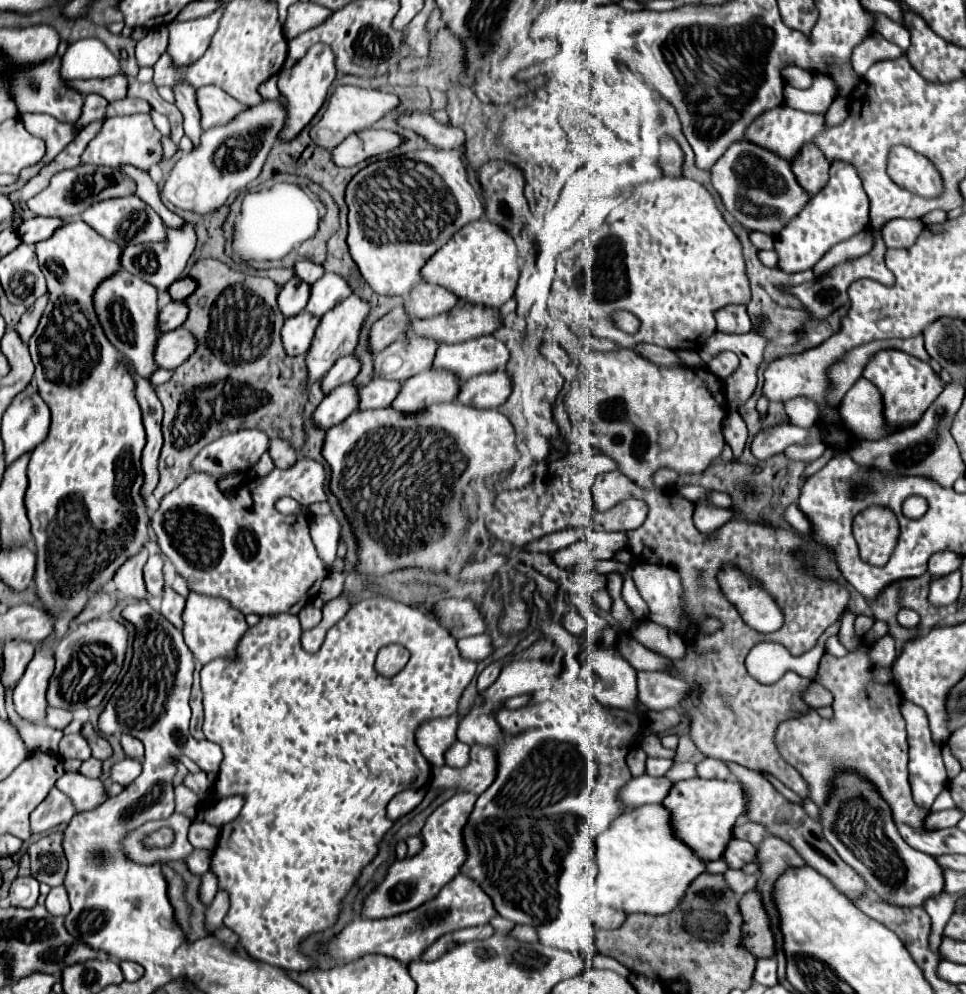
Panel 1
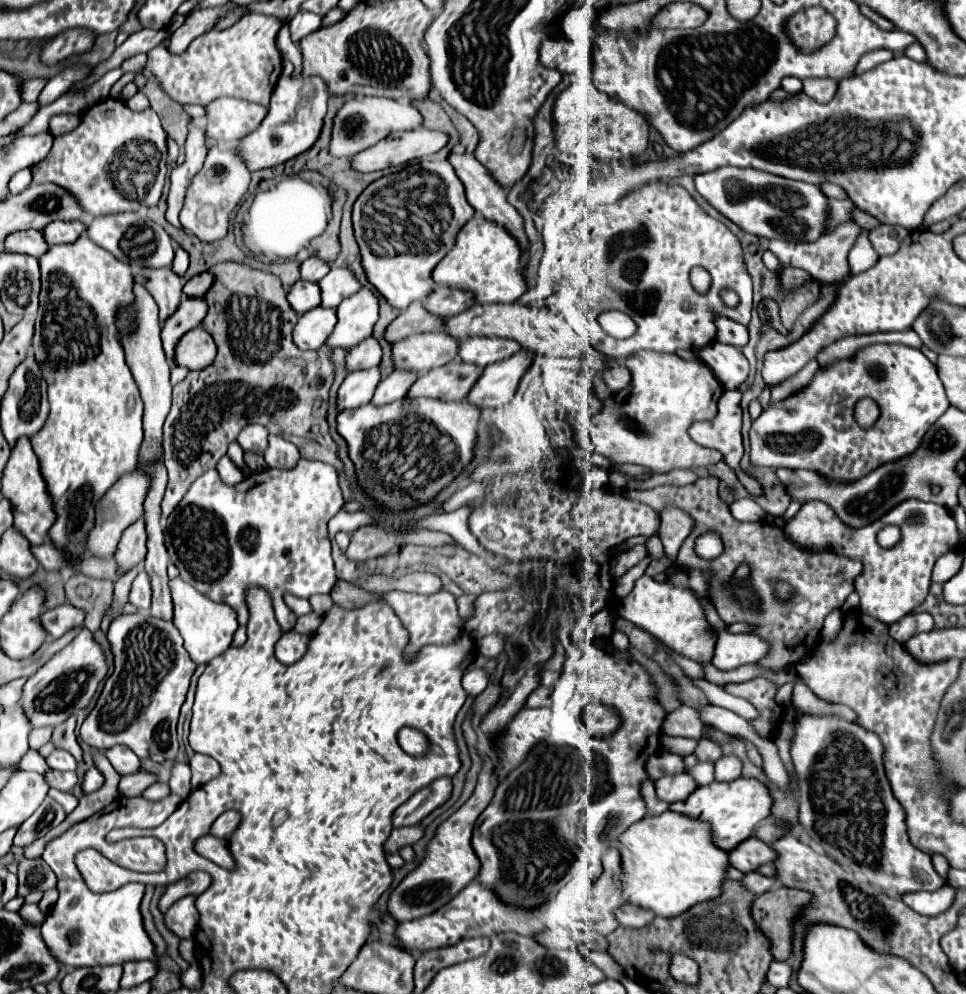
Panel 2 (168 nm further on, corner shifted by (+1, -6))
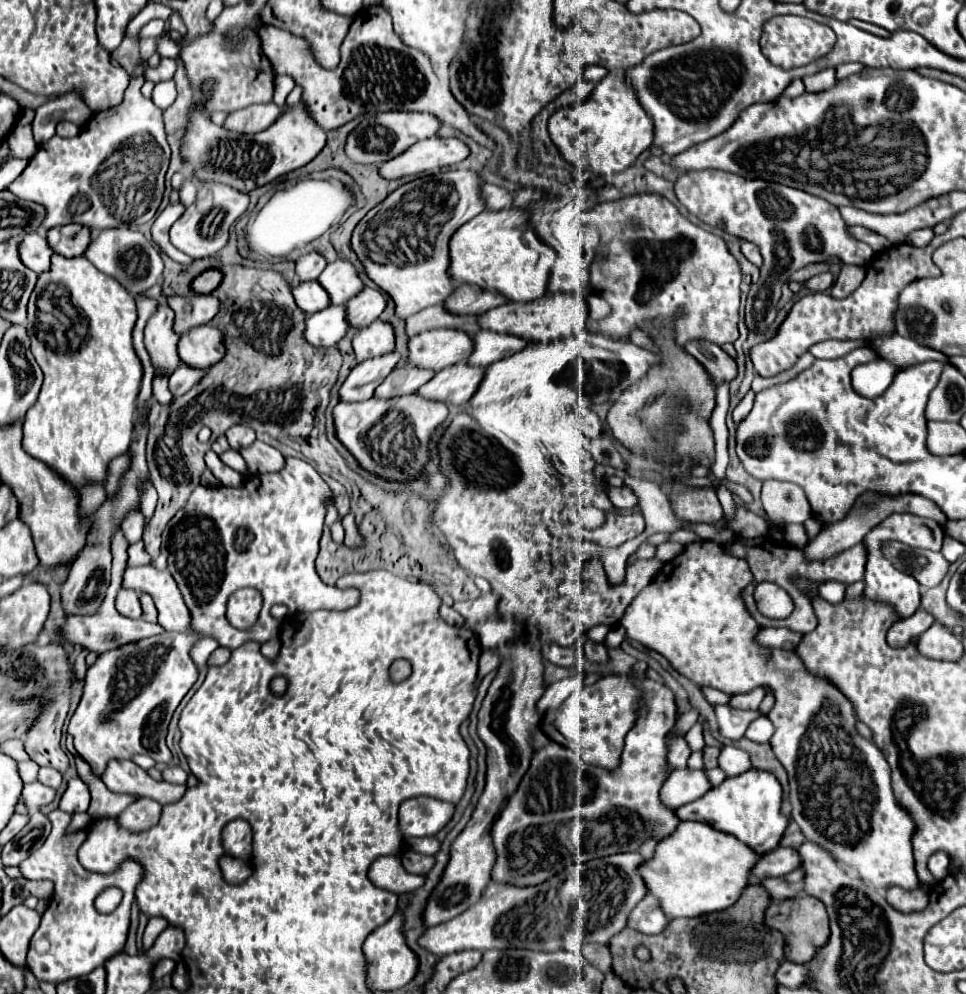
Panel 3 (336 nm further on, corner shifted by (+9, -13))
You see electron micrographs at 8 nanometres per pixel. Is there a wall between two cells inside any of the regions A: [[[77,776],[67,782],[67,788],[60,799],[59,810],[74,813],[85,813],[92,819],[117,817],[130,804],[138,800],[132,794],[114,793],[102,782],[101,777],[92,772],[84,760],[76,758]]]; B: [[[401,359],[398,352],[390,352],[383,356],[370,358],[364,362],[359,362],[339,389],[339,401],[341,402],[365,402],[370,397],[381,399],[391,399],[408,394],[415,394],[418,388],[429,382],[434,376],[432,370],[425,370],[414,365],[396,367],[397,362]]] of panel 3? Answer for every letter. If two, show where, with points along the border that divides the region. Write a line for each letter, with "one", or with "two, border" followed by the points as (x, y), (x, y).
A: two, border (78, 776), (90, 792), (87, 810)
B: two, border (395, 367), (375, 388), (373, 396)

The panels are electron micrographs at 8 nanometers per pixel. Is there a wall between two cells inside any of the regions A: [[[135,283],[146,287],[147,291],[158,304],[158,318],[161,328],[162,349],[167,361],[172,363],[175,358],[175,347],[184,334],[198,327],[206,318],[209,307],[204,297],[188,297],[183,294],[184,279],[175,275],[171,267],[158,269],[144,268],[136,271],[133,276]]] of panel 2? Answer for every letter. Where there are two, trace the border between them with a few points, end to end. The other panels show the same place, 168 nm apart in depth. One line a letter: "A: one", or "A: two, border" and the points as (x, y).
A: two, border (184, 295), (178, 303), (177, 309), (163, 323), (162, 327)

